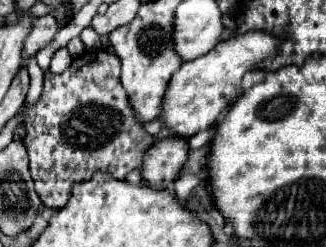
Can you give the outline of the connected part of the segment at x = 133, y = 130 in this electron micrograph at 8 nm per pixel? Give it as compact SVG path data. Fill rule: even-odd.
M106 50L84 52L62 74L46 72L42 96L30 110L22 110L22 124L26 128L24 146L30 156L30 172L36 192L42 204L52 210L66 206L72 194L72 184L90 180L98 170L108 172L116 180L124 180L128 172L140 168L146 150L154 144L154 138L136 122L132 106L128 104L126 92L120 84L120 60Z

